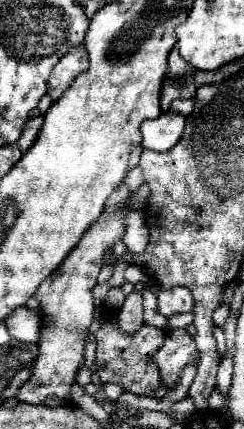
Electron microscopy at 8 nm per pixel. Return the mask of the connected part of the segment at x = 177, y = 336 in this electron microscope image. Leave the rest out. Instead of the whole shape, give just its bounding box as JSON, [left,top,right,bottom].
[154,329,200,389]

